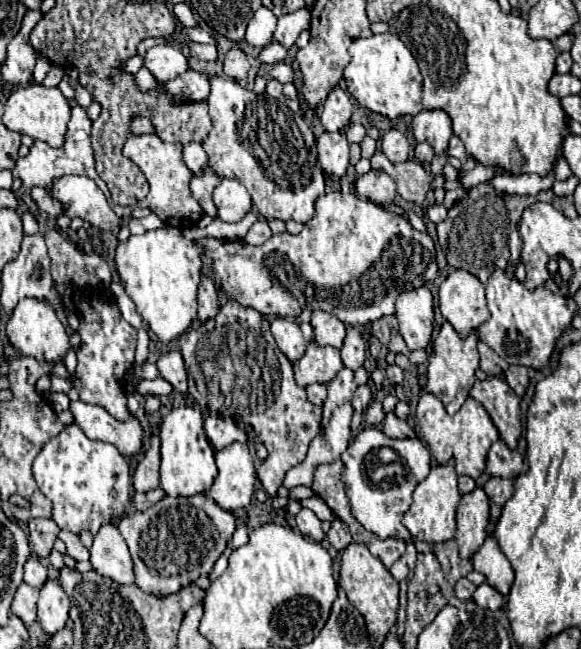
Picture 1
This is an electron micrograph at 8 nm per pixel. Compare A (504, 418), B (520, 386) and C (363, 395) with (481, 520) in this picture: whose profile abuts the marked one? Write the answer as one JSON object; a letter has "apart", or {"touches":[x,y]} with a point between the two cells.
{"A":"apart","B":"apart","C":"apart"}

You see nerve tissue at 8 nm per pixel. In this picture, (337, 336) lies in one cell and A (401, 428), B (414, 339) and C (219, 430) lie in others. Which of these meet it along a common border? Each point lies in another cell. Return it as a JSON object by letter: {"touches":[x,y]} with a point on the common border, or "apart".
{"A":"apart","B":"apart","C":"apart"}

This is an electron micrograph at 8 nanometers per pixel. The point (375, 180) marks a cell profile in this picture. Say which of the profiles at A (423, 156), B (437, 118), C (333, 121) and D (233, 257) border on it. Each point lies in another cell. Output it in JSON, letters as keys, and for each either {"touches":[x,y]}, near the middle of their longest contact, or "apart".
{"A":"apart","B":"apart","C":"apart","D":{"touches":[366,199]}}

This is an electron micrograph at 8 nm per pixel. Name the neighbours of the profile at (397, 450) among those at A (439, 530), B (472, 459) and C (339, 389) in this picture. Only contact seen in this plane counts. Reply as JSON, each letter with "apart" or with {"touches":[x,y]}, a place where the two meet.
{"A":{"touches":[410,504]},"B":{"touches":[426,446]},"C":{"touches":[347,446]}}

